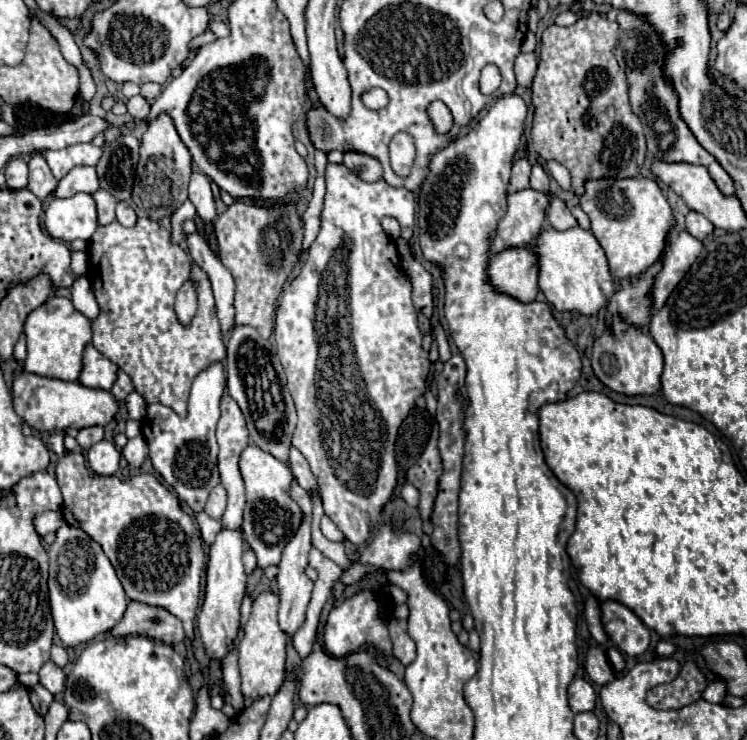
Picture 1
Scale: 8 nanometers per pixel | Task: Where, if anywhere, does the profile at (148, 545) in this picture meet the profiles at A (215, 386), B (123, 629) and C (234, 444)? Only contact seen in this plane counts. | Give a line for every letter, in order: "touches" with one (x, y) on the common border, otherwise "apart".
A: touches (171, 488)
B: touches (165, 610)
C: apart

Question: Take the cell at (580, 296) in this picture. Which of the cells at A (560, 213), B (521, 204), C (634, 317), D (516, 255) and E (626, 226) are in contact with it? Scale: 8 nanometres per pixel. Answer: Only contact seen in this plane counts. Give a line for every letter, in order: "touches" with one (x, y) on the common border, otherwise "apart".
A: touches (560, 230)
B: touches (537, 233)
C: touches (613, 294)
D: touches (538, 266)
E: touches (604, 253)

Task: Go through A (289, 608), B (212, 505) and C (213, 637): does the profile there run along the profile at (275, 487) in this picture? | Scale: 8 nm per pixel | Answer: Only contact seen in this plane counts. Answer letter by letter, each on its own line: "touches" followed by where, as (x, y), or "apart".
A: touches (301, 521)
B: apart
C: touches (243, 538)

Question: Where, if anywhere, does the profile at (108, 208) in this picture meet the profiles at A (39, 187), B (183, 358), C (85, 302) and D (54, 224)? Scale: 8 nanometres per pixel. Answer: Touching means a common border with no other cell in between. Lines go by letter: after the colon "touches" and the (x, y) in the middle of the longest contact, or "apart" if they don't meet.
A: apart
B: touches (107, 224)
C: apart
D: touches (96, 210)

